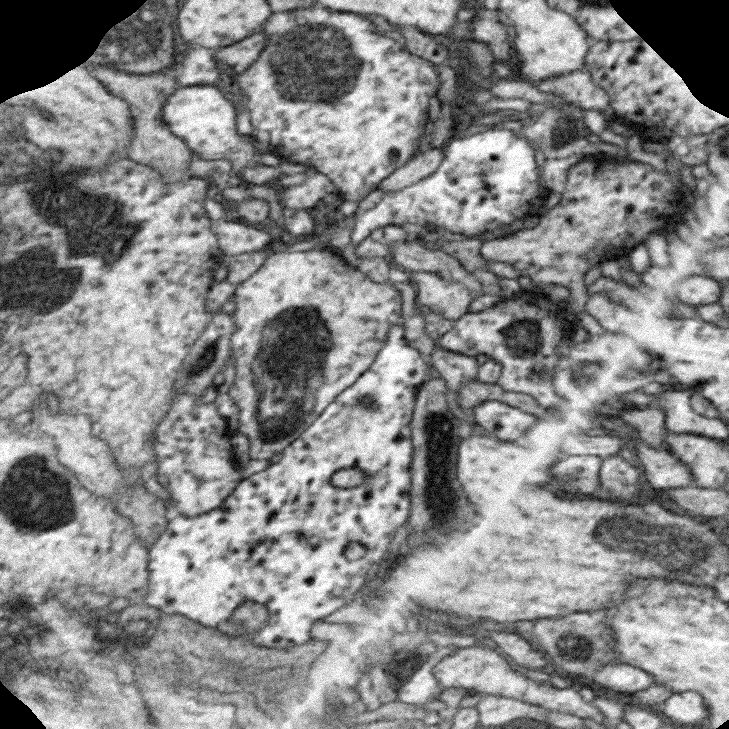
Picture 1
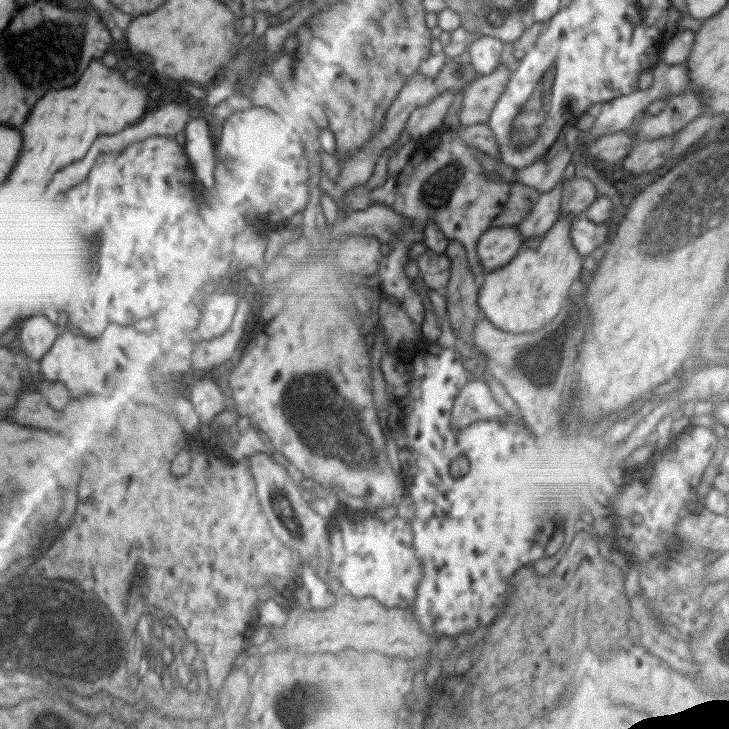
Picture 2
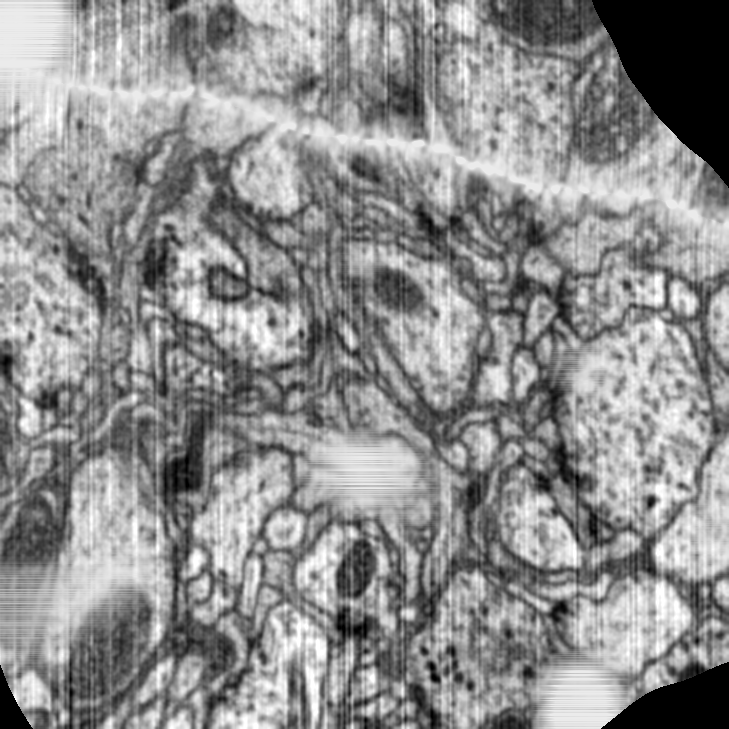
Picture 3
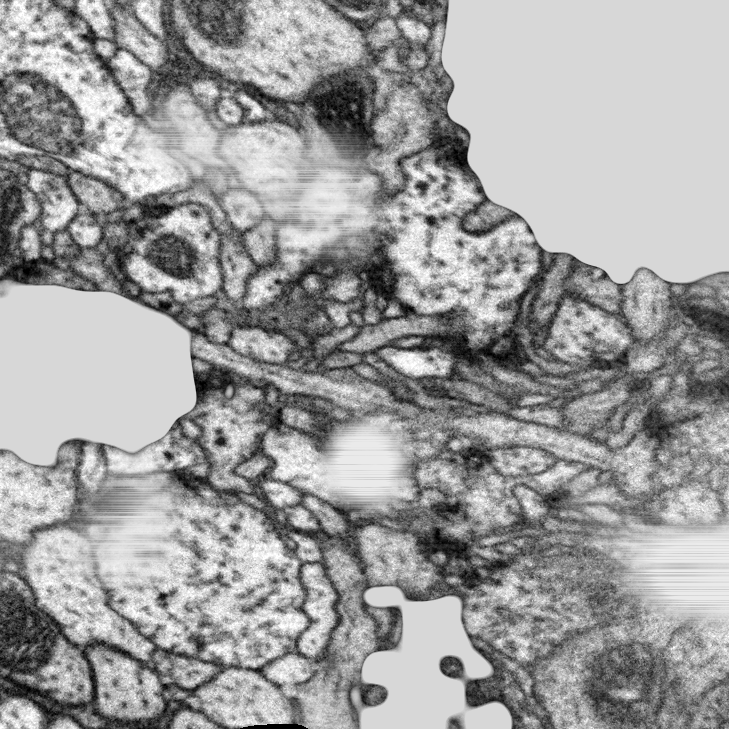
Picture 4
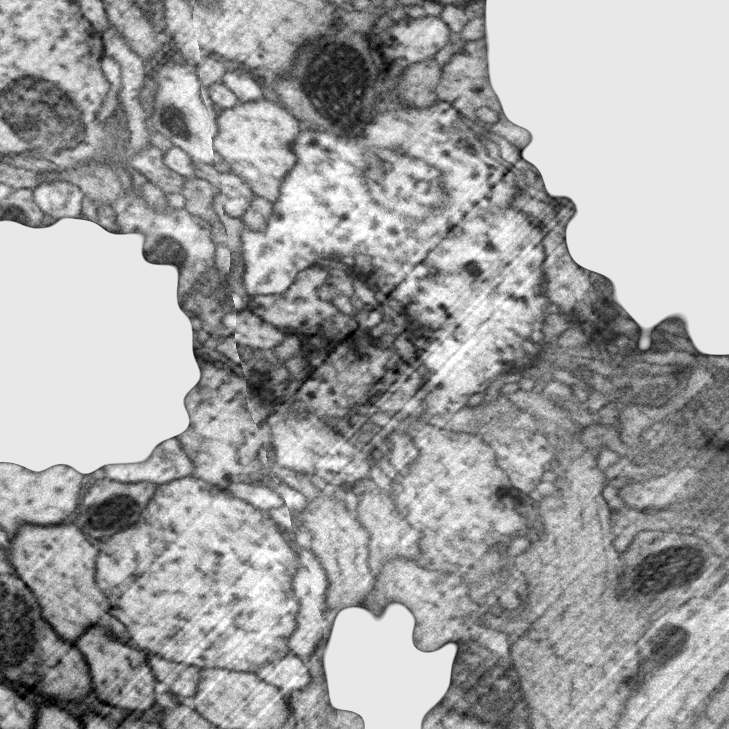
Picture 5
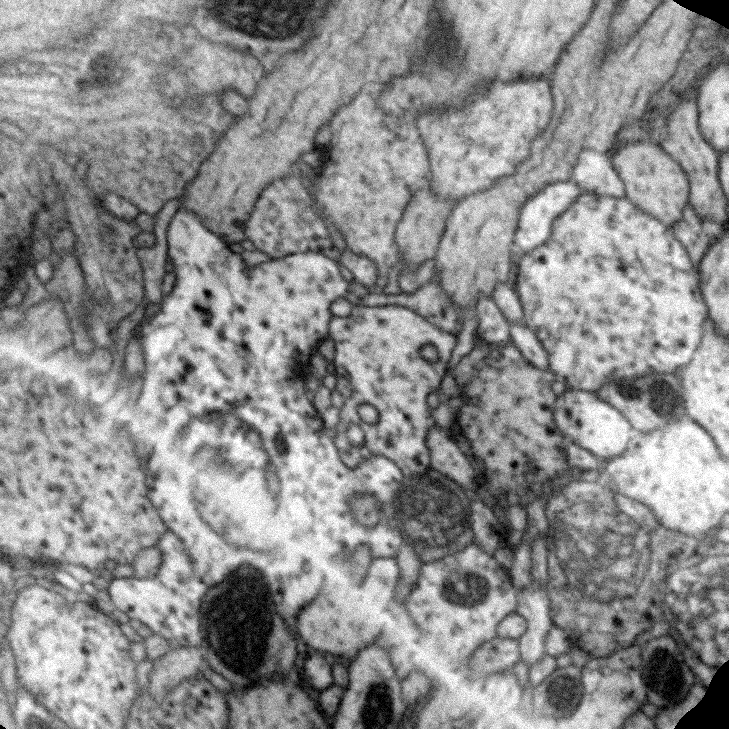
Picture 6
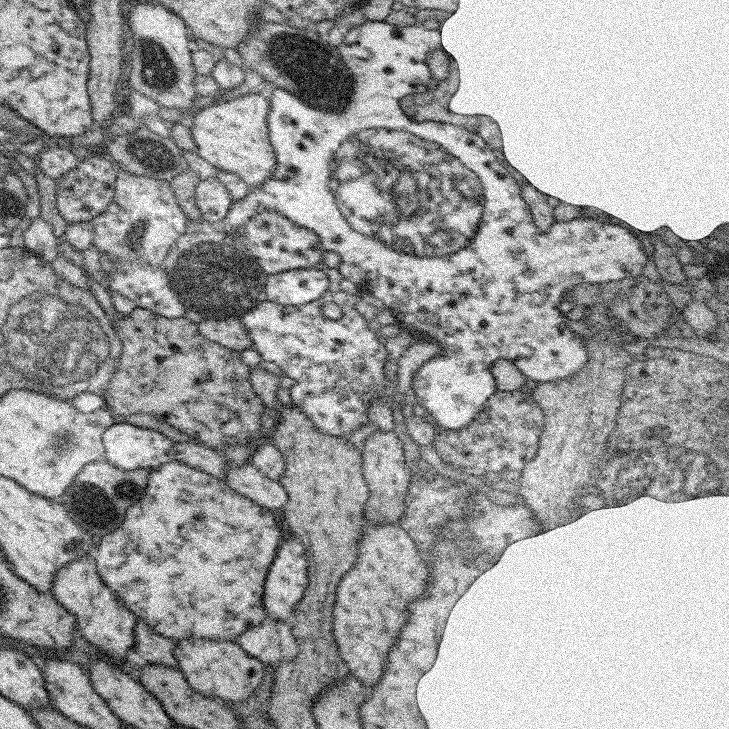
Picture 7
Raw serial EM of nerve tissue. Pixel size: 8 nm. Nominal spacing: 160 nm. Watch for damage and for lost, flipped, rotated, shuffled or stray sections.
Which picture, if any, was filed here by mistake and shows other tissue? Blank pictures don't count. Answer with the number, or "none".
none

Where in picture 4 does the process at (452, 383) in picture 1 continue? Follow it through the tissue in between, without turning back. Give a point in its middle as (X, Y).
(260, 242)

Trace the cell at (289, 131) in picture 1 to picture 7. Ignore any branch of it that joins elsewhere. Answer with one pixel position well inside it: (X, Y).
(192, 560)

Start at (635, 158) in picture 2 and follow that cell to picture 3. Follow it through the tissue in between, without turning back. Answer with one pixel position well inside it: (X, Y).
(157, 678)

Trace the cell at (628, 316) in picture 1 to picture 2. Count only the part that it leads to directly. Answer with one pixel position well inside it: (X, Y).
(480, 96)

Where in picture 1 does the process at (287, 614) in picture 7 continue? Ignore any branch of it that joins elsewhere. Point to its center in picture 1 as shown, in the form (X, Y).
(205, 120)

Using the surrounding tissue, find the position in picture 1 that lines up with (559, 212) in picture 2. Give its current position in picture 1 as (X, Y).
(596, 441)

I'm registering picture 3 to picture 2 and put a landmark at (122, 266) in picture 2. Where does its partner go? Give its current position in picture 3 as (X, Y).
(631, 383)

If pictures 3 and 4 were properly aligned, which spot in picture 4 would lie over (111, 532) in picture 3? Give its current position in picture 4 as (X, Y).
(320, 58)

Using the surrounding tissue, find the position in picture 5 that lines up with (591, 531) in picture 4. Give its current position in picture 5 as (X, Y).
(589, 521)

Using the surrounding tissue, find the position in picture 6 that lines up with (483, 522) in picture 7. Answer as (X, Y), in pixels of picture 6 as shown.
(352, 164)

